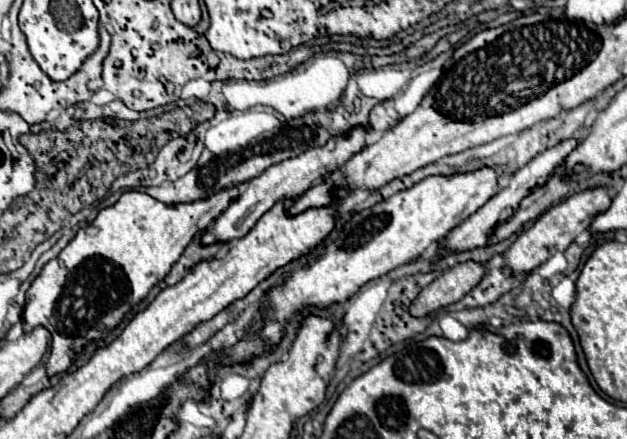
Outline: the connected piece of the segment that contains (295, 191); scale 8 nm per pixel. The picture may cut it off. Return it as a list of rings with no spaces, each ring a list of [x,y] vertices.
[[[353,129],[347,135],[341,137],[331,137],[329,143],[325,147],[317,147],[317,149],[309,149],[305,153],[301,153],[299,157],[291,157],[285,159],[277,165],[271,165],[263,171],[263,175],[251,179],[247,185],[243,185],[239,197],[235,201],[231,201],[231,205],[213,221],[213,225],[209,229],[205,229],[199,235],[199,243],[203,247],[207,245],[215,245],[215,243],[229,243],[233,239],[241,239],[249,233],[249,229],[257,223],[257,219],[267,213],[277,201],[291,201],[295,197],[299,197],[301,193],[305,193],[311,185],[315,185],[317,181],[321,181],[323,177],[327,177],[329,173],[333,173],[337,167],[341,167],[345,161],[349,161],[349,157],[353,157],[355,153],[359,153],[365,145],[365,129]]]

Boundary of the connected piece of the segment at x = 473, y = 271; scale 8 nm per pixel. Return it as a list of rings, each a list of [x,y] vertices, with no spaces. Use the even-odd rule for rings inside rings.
[[[467,261],[459,263],[453,269],[443,271],[431,285],[427,285],[411,303],[409,313],[413,317],[425,317],[441,307],[447,307],[459,301],[465,293],[469,293],[485,275],[485,265]]]

